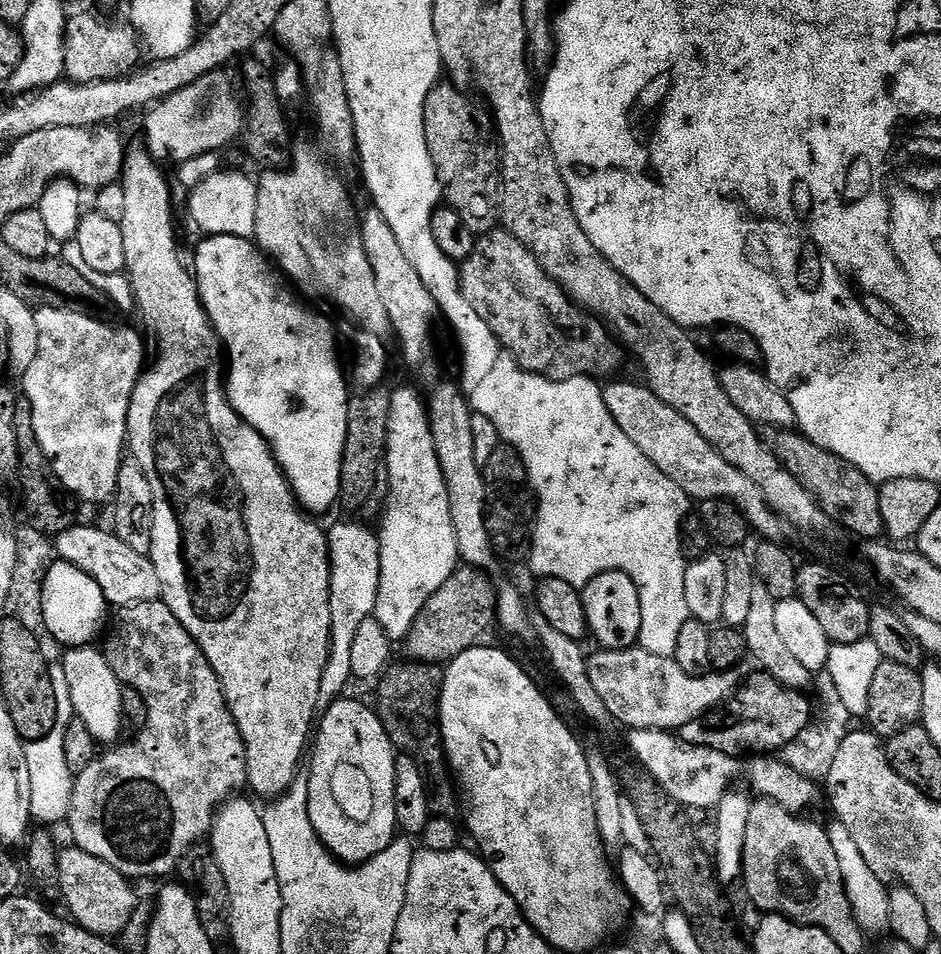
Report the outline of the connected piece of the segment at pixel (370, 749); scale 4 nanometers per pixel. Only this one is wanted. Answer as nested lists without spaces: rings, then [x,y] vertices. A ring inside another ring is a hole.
[[[341,698],[323,709],[322,715],[318,720],[318,727],[314,732],[314,743],[310,748],[310,760],[312,756],[312,765],[310,765],[308,769],[306,768],[306,775],[308,777],[308,813],[310,814],[310,822],[318,834],[318,838],[328,847],[329,852],[331,852],[341,864],[355,866],[357,864],[364,864],[370,858],[382,854],[382,850],[386,850],[386,846],[390,846],[390,842],[397,839],[398,829],[396,827],[396,815],[394,814],[394,778],[396,777],[396,758],[398,750],[392,745],[392,739],[386,734],[380,717],[376,715],[375,707],[368,705],[367,708],[360,700],[348,699],[349,698]]]

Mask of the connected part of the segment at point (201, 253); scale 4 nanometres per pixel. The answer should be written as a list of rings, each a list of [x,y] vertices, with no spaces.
[[[233,236],[204,238],[196,248],[194,275],[200,301],[226,349],[226,391],[232,408],[268,441],[272,455],[280,463],[284,477],[305,513],[317,514],[328,512],[332,507],[335,509],[340,498],[350,391],[345,369],[344,372],[340,369],[340,360],[336,357],[336,336],[327,318],[300,304],[299,298],[288,289],[289,281],[252,240]]]

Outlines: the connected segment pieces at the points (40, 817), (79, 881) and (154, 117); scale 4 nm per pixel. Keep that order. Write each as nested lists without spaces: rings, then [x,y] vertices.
[[[63,670],[57,671],[52,677],[56,688],[56,725],[50,734],[41,740],[31,741],[26,747],[26,766],[30,766],[30,794],[32,795],[32,818],[37,825],[53,826],[67,821],[70,802],[72,801],[72,785],[74,773],[66,766],[66,750],[62,750],[64,728],[74,719],[70,690]]]
[[[75,846],[59,853],[56,861],[60,875],[59,895],[64,895],[64,904],[68,907],[67,915],[95,936],[116,938],[127,926],[136,912],[136,892],[132,889],[133,881],[124,876],[102,858],[86,854],[86,850]]]
[[[224,70],[208,73],[143,113],[144,132],[148,135],[146,147],[157,162],[176,160],[177,165],[182,165],[207,152],[227,149],[241,139],[246,128],[246,108],[237,81],[235,84],[226,73]]]

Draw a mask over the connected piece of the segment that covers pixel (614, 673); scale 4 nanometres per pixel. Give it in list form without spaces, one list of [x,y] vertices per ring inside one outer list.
[[[633,646],[622,650],[596,650],[596,653],[587,657],[588,673],[590,682],[594,682],[594,690],[602,697],[602,702],[606,702],[606,710],[612,715],[613,721],[618,725],[625,724],[625,729],[650,730],[657,728],[660,732],[672,732],[686,726],[686,722],[694,722],[694,718],[705,716],[707,712],[720,707],[724,701],[730,699],[741,687],[742,676],[740,672],[711,671],[707,676],[691,676],[678,666],[678,662],[671,656],[659,656],[650,654],[645,648]]]

